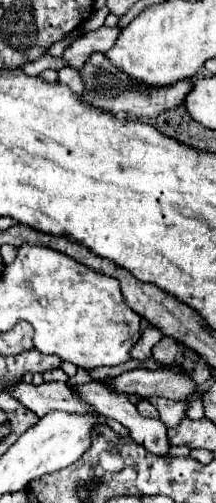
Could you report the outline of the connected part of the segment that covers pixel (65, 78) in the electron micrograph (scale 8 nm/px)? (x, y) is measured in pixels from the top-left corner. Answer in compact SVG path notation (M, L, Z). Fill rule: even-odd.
M63 67L57 73L59 73L59 79L57 81L63 83L63 85L67 85L71 89L71 93L75 93L75 95L81 95L83 93L83 81L79 77L79 71L75 71L71 67Z

